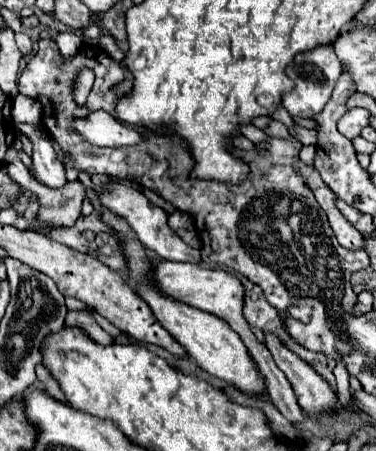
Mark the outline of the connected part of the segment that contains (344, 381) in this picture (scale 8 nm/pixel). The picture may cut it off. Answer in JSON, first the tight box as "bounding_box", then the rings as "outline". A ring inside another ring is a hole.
{"bounding_box":[333,360,351,404],"outline":[[[343,360],[335,362],[333,374],[337,378],[337,398],[341,404],[347,404],[351,400],[351,394],[349,394],[349,372],[347,372]]]}

